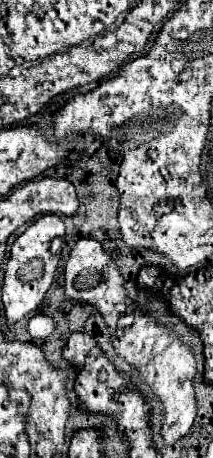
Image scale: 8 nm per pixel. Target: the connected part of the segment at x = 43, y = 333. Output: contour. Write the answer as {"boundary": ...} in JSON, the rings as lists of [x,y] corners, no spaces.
{"boundary":[[[35,313],[31,317],[31,321],[27,323],[27,331],[35,341],[49,337],[55,331],[55,327],[57,327],[57,323],[47,313]]]}

